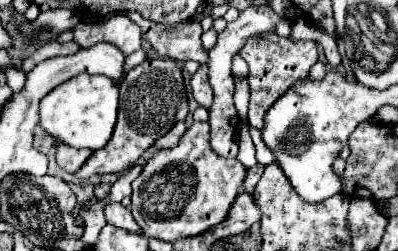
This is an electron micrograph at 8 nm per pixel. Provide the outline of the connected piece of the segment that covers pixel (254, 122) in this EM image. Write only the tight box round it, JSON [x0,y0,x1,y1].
[240,34,318,130]

